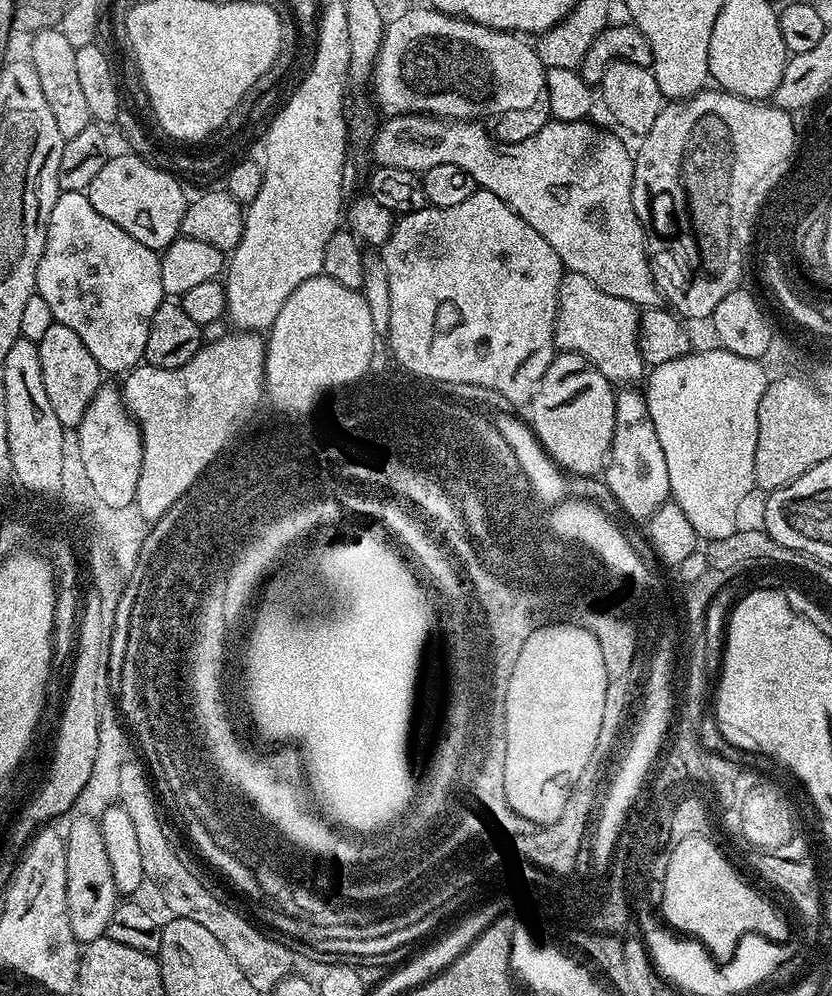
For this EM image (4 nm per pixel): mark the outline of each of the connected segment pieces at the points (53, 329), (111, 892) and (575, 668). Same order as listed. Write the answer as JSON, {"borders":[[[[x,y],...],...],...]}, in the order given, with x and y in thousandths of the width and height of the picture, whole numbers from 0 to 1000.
{"borders":[[[[65,323],[46,342],[46,348],[50,359],[50,384],[55,384],[55,400],[60,400],[60,408],[65,408],[65,416],[70,416],[73,428],[79,432],[90,431],[99,424],[113,396],[123,389],[123,371],[118,363],[113,363],[113,355],[99,347],[99,339],[94,339],[84,327]]],[[[96,817],[79,834],[79,910],[89,942],[102,950],[126,939],[141,909],[137,873],[132,873],[125,837],[109,818]]],[[[697,628],[671,629],[659,631],[659,635],[642,635],[639,643],[635,644],[635,651],[630,651],[630,659],[625,659],[625,667],[620,667],[620,675],[615,675],[615,691],[611,691],[611,747],[606,778],[611,780],[611,800],[617,803],[620,810],[629,813],[630,819],[641,821],[661,821],[666,813],[678,803],[680,788],[688,787],[688,779],[697,775],[697,769],[707,765],[709,757],[714,754],[714,747],[719,742],[719,733],[726,729],[725,717],[728,709],[728,693],[732,680],[728,675],[728,665],[725,664],[725,651],[721,643]]]]}

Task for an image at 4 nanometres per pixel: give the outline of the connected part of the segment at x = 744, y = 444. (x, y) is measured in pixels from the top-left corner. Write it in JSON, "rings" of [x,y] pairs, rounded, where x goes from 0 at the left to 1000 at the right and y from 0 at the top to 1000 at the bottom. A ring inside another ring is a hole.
{"rings":[[[857,347],[847,353],[831,351],[823,357],[813,358],[808,362],[797,363],[794,366],[785,368],[776,378],[776,401],[781,420],[786,424],[786,432],[791,436],[791,444],[796,444],[796,456],[800,456],[800,473],[805,476],[806,501],[829,520],[829,528],[834,528],[838,539],[847,543],[856,543],[882,536],[887,531],[885,517],[889,514],[889,505],[903,496],[904,490],[909,486],[909,477],[906,476],[906,452],[911,448],[911,404],[916,404],[916,396],[921,392],[925,378],[918,374],[917,364],[913,361],[903,361],[892,359],[887,355],[875,353],[873,350]]]}

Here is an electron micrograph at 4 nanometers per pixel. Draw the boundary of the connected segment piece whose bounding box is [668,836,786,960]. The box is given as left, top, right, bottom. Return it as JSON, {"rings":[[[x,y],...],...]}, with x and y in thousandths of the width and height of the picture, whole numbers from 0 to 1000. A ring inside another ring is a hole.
{"rings":[[[827,840],[820,844],[808,854],[808,871],[803,871],[803,906],[808,908],[815,908],[817,916],[822,916],[822,930],[829,933],[832,936],[838,936],[840,940],[846,940],[846,944],[851,944],[851,948],[856,948],[856,956],[861,956],[861,960],[865,960],[865,964],[870,964],[870,960],[875,960],[875,956],[880,956],[880,948],[885,948],[885,940],[889,940],[889,936],[899,936],[899,932],[910,932],[913,936],[922,934],[927,937],[938,936],[945,930],[945,924],[942,920],[912,896],[909,892],[903,892],[892,881],[885,877],[885,871],[855,847],[856,843],[852,840]]]}

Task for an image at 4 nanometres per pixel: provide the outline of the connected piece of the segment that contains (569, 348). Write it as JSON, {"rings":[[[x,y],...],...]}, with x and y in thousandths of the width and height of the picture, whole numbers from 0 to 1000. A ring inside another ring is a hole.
{"rings":[[[679,272],[675,283],[673,284],[673,294],[671,295],[671,307],[668,308],[668,347],[673,353],[696,353],[697,356],[704,358],[715,369],[730,381],[734,382],[740,388],[760,388],[763,382],[773,383],[776,378],[776,366],[774,359],[769,354],[769,323],[770,314],[767,312],[766,306],[752,303],[752,299],[738,299],[738,295],[728,295],[728,291],[719,291],[719,287],[714,287],[714,283],[709,283],[709,279],[700,279],[700,275],[690,275]]]}

